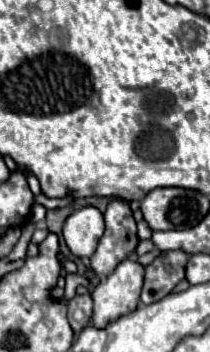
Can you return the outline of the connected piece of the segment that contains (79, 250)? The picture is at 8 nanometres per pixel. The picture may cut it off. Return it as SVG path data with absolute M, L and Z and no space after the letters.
M81 207L71 213L63 227L63 237L69 251L79 259L89 259L105 233L103 215L95 207Z

